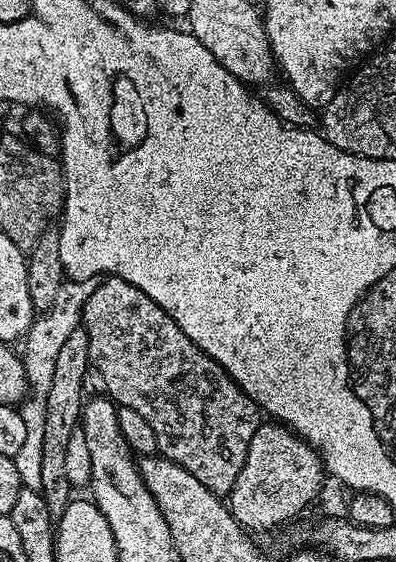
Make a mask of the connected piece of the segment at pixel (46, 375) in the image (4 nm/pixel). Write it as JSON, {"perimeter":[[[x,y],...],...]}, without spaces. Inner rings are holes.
{"perimeter":[[[105,274],[92,275],[90,279],[82,281],[65,280],[57,292],[51,307],[42,316],[33,320],[32,327],[24,338],[24,353],[22,349],[22,360],[24,370],[27,373],[29,390],[40,389],[40,393],[47,393],[56,366],[57,356],[72,331],[81,324],[83,308],[89,301],[90,295],[102,285]]]}

